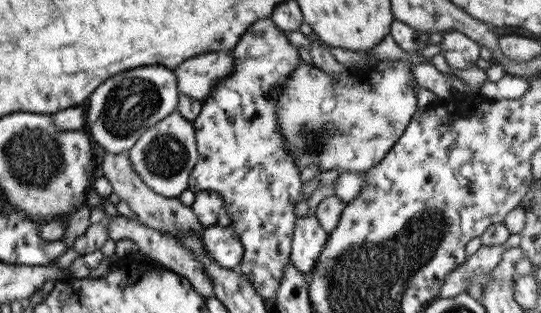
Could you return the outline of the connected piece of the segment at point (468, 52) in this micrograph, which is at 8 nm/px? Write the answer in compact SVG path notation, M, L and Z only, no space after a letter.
M460 31L445 32L440 48L446 62L455 69L470 68L480 58L480 45Z

